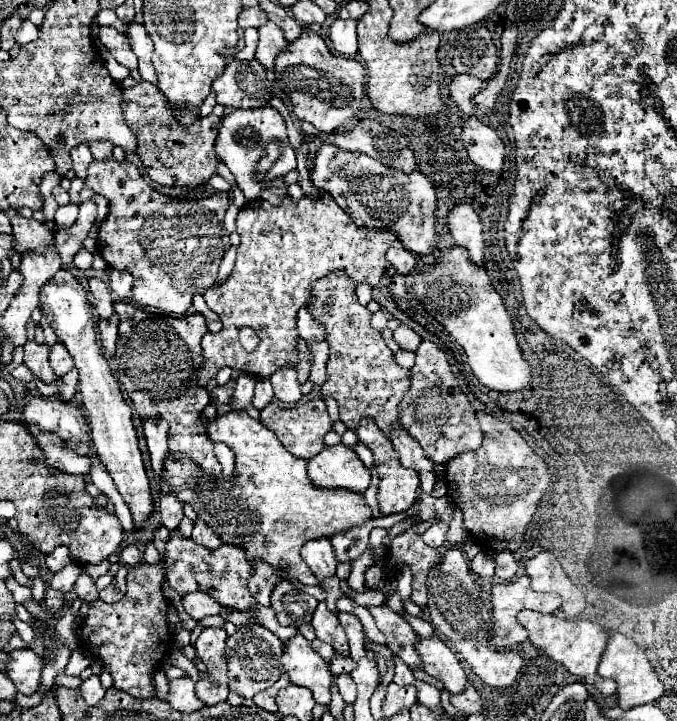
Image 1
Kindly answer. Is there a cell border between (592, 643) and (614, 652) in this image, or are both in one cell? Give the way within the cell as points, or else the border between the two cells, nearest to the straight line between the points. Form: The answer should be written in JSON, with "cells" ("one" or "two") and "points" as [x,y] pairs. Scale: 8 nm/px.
{"cells":"two","points":[[609,637],[607,647],[605,647],[605,650],[603,651],[598,666],[598,674],[601,677],[611,678],[615,680],[617,686],[616,693]]}

